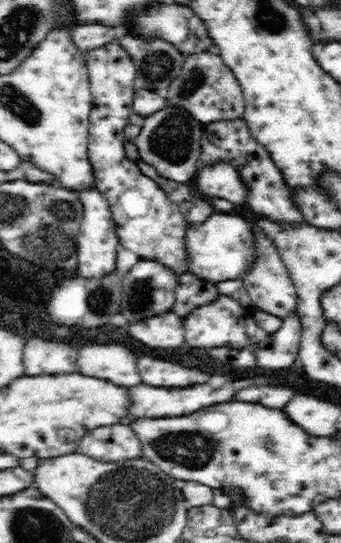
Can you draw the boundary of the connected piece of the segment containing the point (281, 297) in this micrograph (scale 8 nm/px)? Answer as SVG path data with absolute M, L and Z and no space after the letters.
M258 230L258 250L260 250L260 260L258 264L253 263L253 266L249 267L249 270L245 272L243 284L246 291L250 296L252 304L252 310L260 310L273 314L282 320L290 318L298 306L298 297L295 284L292 282L287 268L284 266L282 258L276 252L274 246L271 246L271 241L265 238L262 230Z

